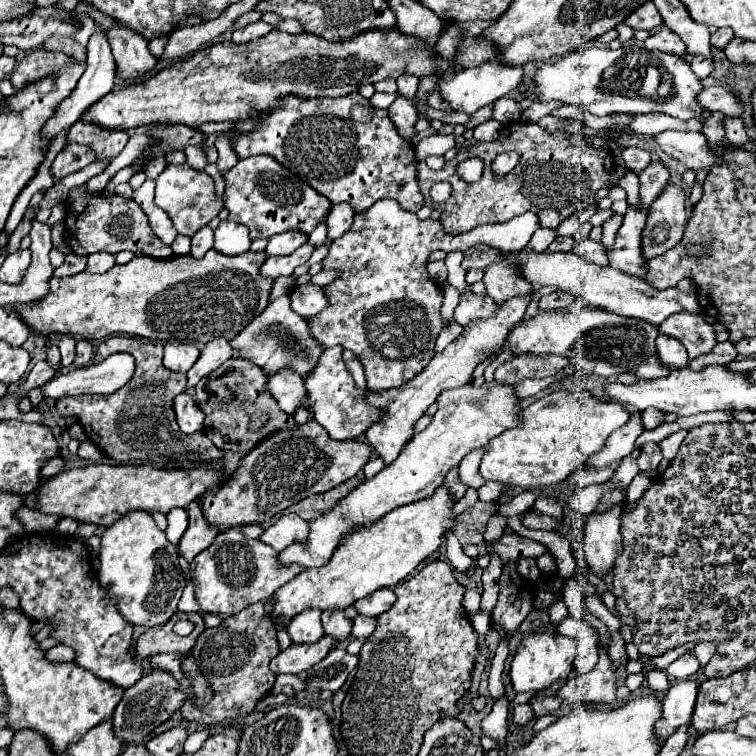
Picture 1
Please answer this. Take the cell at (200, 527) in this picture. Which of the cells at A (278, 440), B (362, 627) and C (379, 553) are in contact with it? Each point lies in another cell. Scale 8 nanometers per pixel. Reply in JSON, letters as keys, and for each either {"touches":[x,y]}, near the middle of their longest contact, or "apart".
{"A":{"touches":[206,519]},"B":"apart","C":"apart"}

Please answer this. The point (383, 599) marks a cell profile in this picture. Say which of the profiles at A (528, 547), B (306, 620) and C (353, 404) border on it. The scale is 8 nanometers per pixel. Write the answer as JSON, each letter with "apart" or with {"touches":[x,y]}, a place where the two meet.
{"A":"apart","B":"apart","C":"apart"}

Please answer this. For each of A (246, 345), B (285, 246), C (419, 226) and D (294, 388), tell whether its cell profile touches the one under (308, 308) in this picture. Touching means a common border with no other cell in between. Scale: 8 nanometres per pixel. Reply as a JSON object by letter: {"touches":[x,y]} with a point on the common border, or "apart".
{"A":{"touches":[295,311]},"B":"apart","C":{"touches":[324,308]},"D":"apart"}

